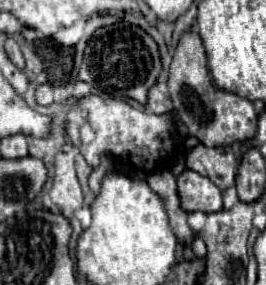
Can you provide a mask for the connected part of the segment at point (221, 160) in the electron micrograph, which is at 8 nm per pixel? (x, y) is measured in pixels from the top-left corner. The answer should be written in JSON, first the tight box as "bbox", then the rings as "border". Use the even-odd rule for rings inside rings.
{"bbox":[186,144,236,190],"border":[[[198,144],[186,154],[186,168],[210,178],[220,190],[234,186],[236,158],[230,148],[206,148]]]}

